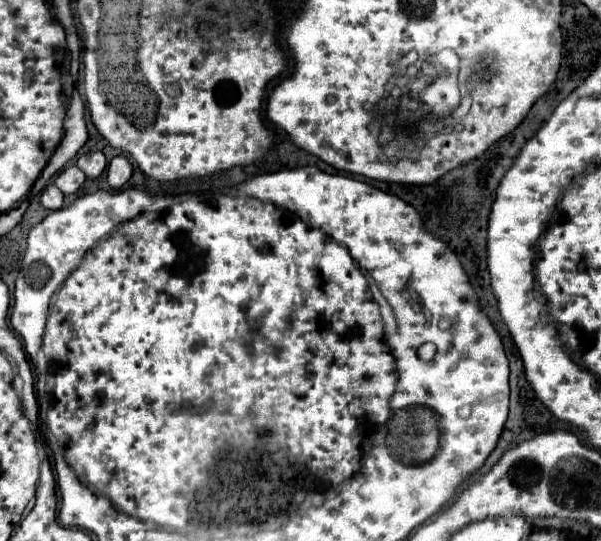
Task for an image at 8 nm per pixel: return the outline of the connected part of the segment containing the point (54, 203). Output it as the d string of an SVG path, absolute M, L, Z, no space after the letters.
M49 185L49 187L41 193L41 205L43 205L45 209L51 209L51 211L59 209L59 207L63 205L63 193L61 193L55 185Z

